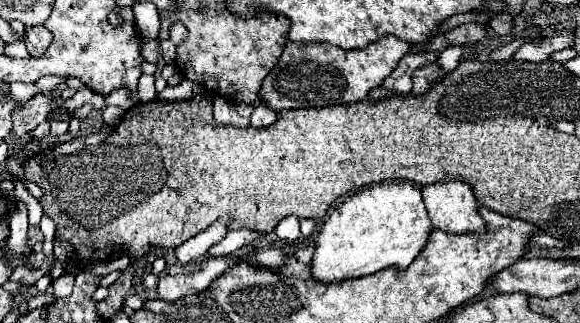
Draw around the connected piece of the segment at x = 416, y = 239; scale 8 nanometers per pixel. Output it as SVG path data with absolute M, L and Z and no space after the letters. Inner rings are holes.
M378 183L370 185L356 195L346 197L324 221L320 233L314 237L314 257L310 261L310 275L320 283L340 283L344 279L356 279L372 275L386 267L406 269L414 257L422 251L432 223L428 221L428 211L424 209L420 187L412 183Z

